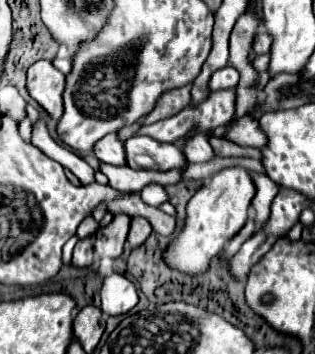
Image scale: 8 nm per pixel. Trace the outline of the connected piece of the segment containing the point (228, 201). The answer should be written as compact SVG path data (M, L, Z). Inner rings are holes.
M230 167L216 173L206 187L200 187L196 195L188 201L186 219L180 233L166 245L162 259L164 263L184 275L202 275L208 271L210 261L218 257L224 245L242 229L248 217L248 207L254 197L254 183L246 169Z

